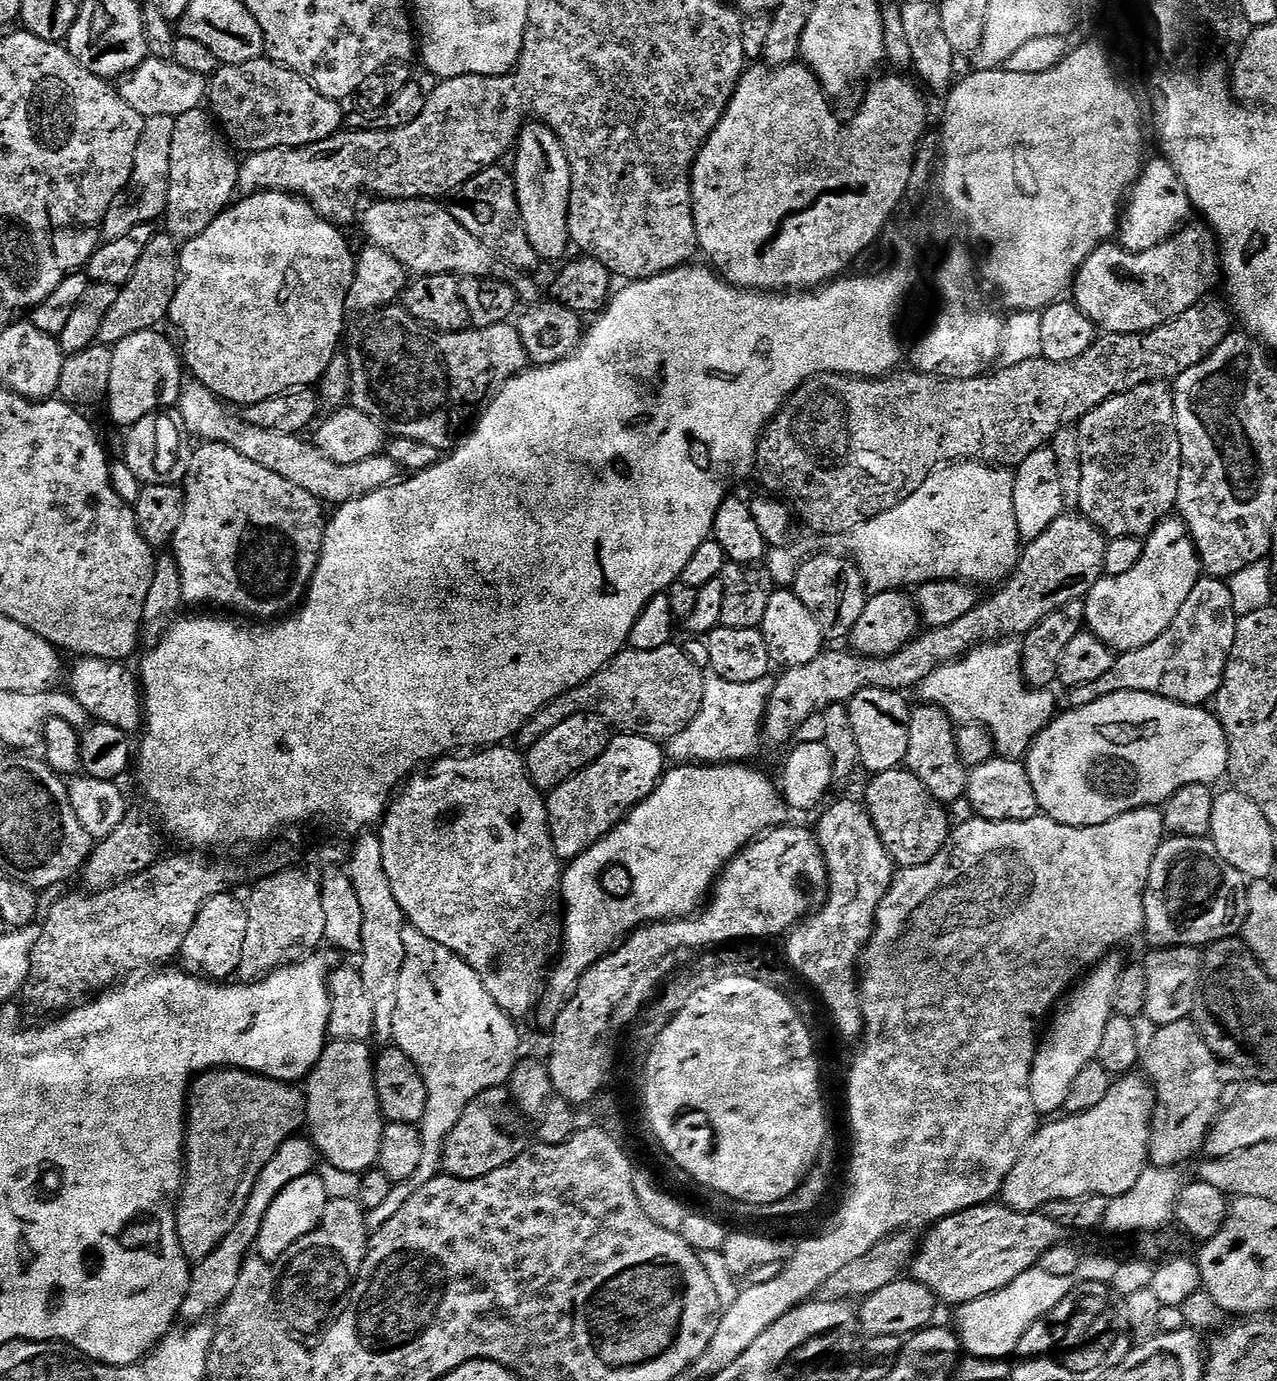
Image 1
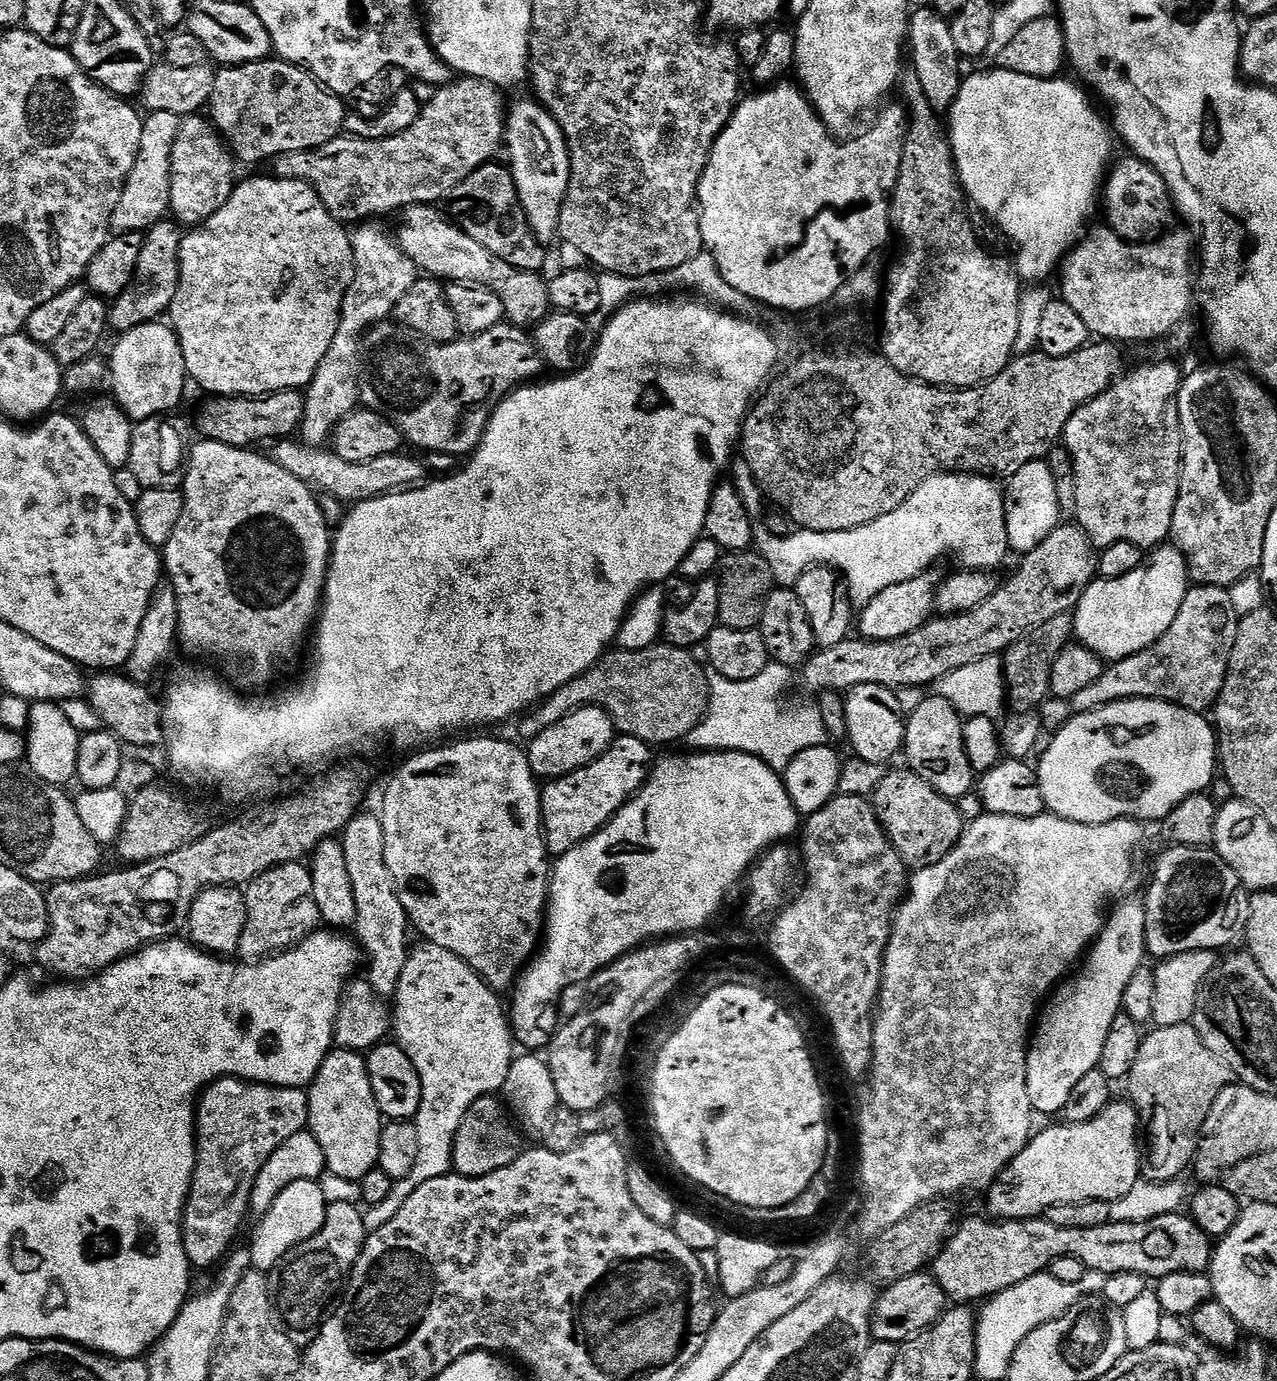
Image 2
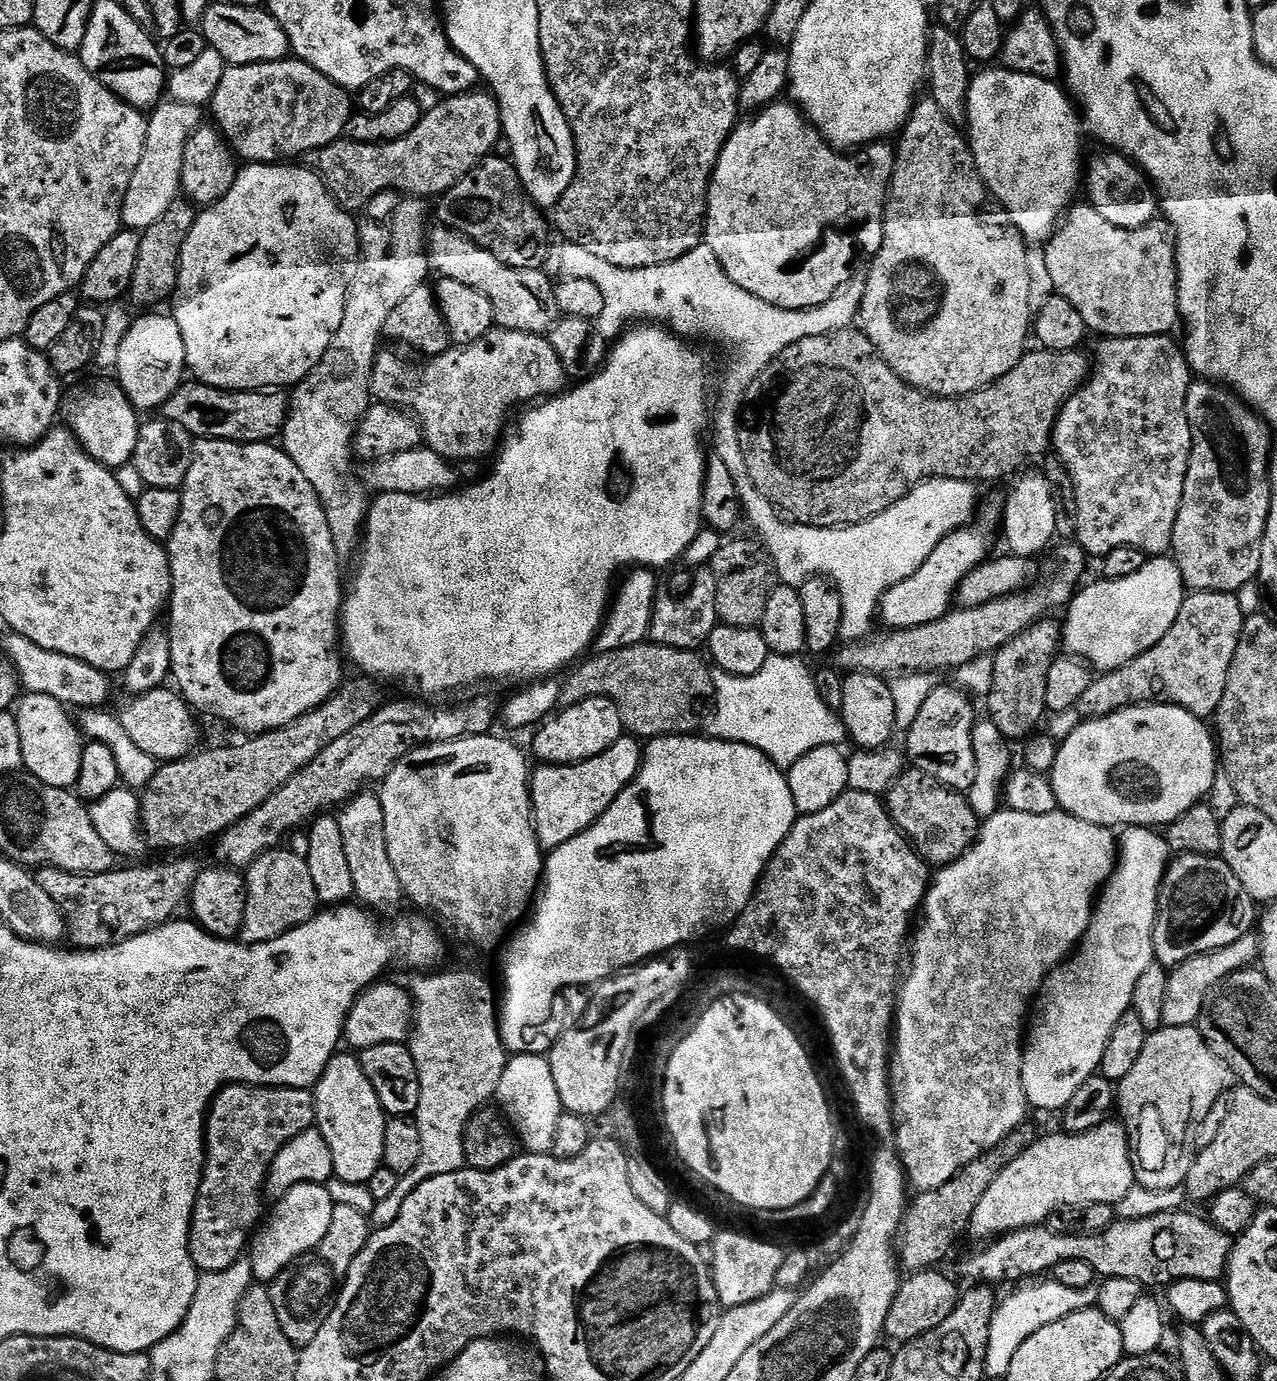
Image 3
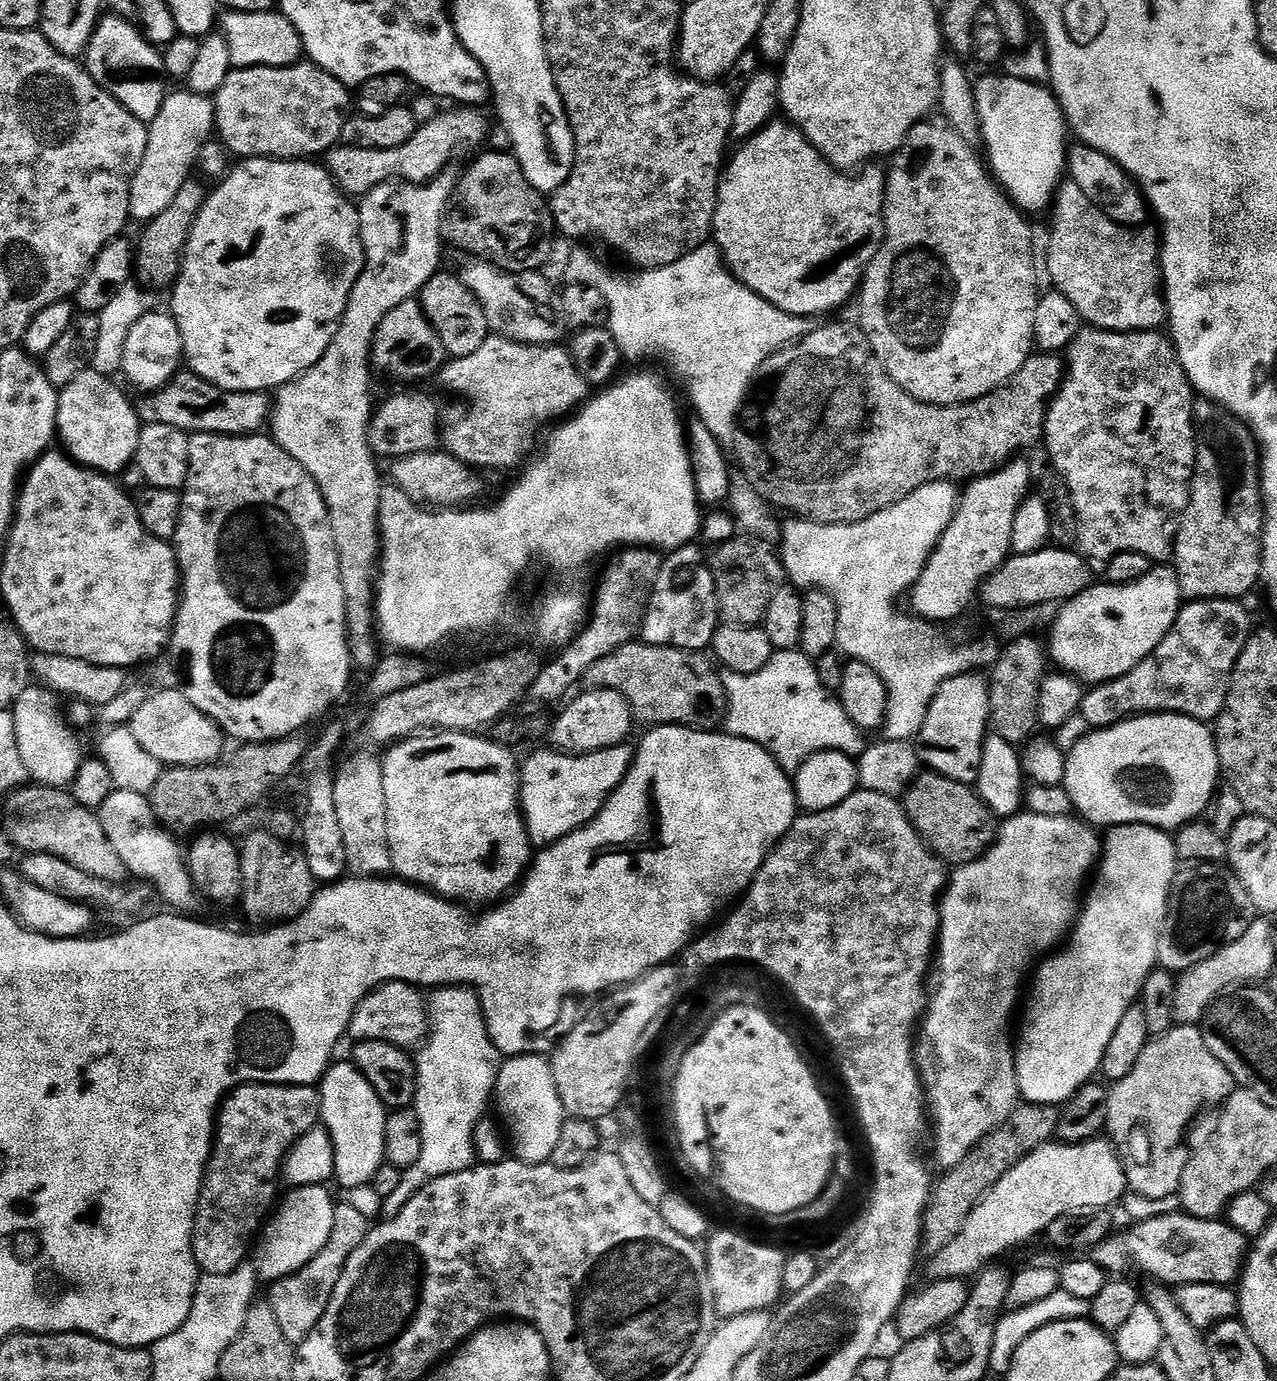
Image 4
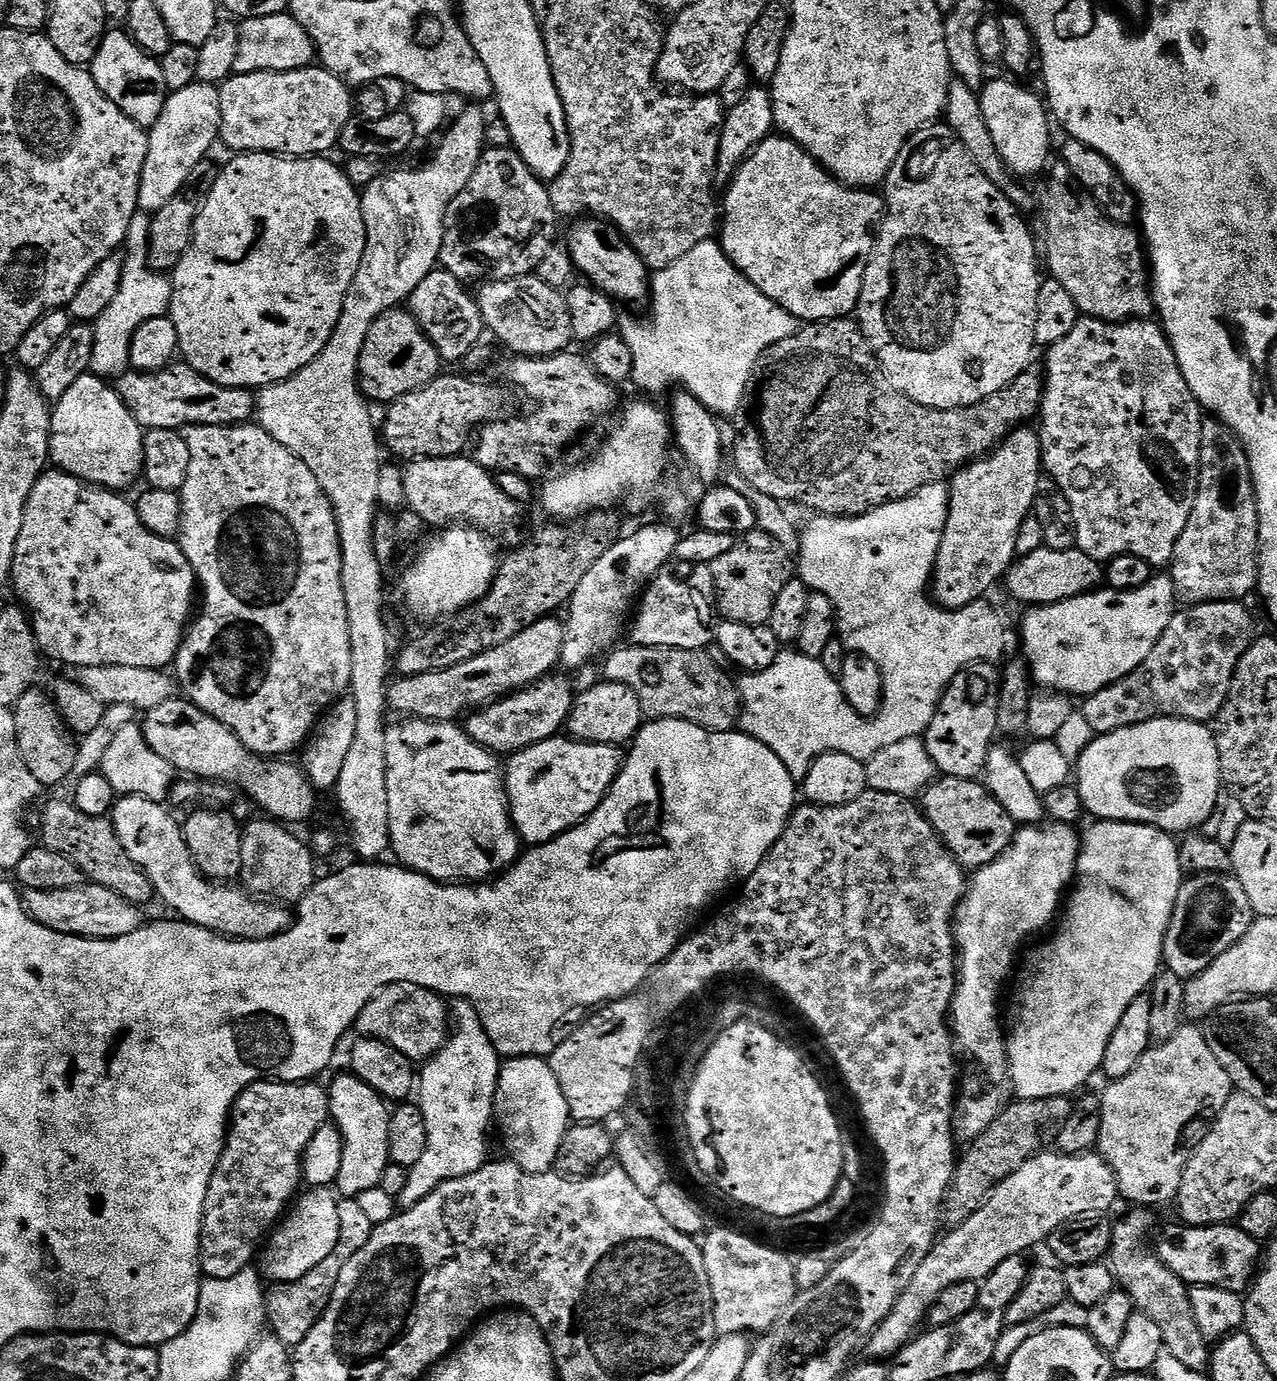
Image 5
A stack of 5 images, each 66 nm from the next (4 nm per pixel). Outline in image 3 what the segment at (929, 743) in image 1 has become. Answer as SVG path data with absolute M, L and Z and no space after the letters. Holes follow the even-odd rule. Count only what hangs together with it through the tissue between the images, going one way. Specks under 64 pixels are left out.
M940 684L937 688L930 689L928 697L923 697L919 703L922 706L922 711L918 714L918 718L914 718L914 726L906 729L906 736L912 739L912 745L909 746L908 750L906 749L906 756L911 767L922 770L930 778L934 778L937 784L953 788L955 792L966 794L974 786L976 776L974 747L971 736L977 724L978 715L972 709L973 697L965 692L963 687L951 688L948 684Z

